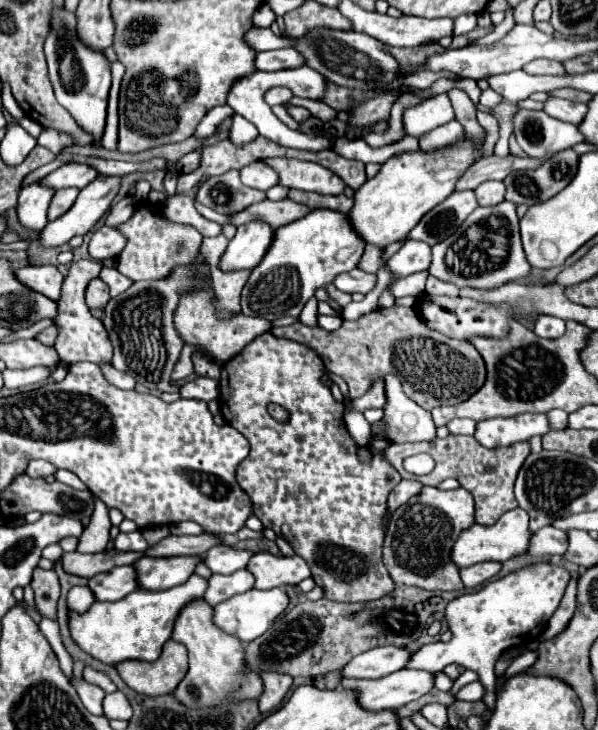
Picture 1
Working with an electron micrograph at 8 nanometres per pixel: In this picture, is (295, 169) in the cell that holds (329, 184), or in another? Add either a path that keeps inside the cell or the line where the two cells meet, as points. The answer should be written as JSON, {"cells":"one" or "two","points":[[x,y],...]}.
{"cells":"one","points":[[325,177]]}

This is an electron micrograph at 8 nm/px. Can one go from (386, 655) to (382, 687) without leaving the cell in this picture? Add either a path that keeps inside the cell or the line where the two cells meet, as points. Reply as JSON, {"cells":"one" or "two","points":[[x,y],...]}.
{"cells":"two","points":[[343,679],[358,678],[376,680],[377,678],[384,678],[385,676],[392,674],[393,672],[398,672],[399,670],[404,669]]}

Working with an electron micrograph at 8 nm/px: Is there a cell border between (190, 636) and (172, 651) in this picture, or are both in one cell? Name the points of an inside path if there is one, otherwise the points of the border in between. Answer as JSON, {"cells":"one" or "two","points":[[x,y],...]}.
{"cells":"two","points":[[170,639],[184,644],[188,650],[188,672],[174,693]]}

